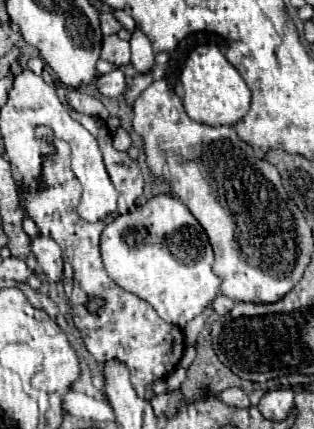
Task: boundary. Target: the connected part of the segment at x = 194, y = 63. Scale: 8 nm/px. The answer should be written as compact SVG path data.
M206 44L198 46L186 60L184 70L180 74L184 84L184 108L186 114L202 124L208 126L222 126L222 124L236 124L242 120L250 108L250 88L240 76L240 72L224 58L224 54L216 45Z

